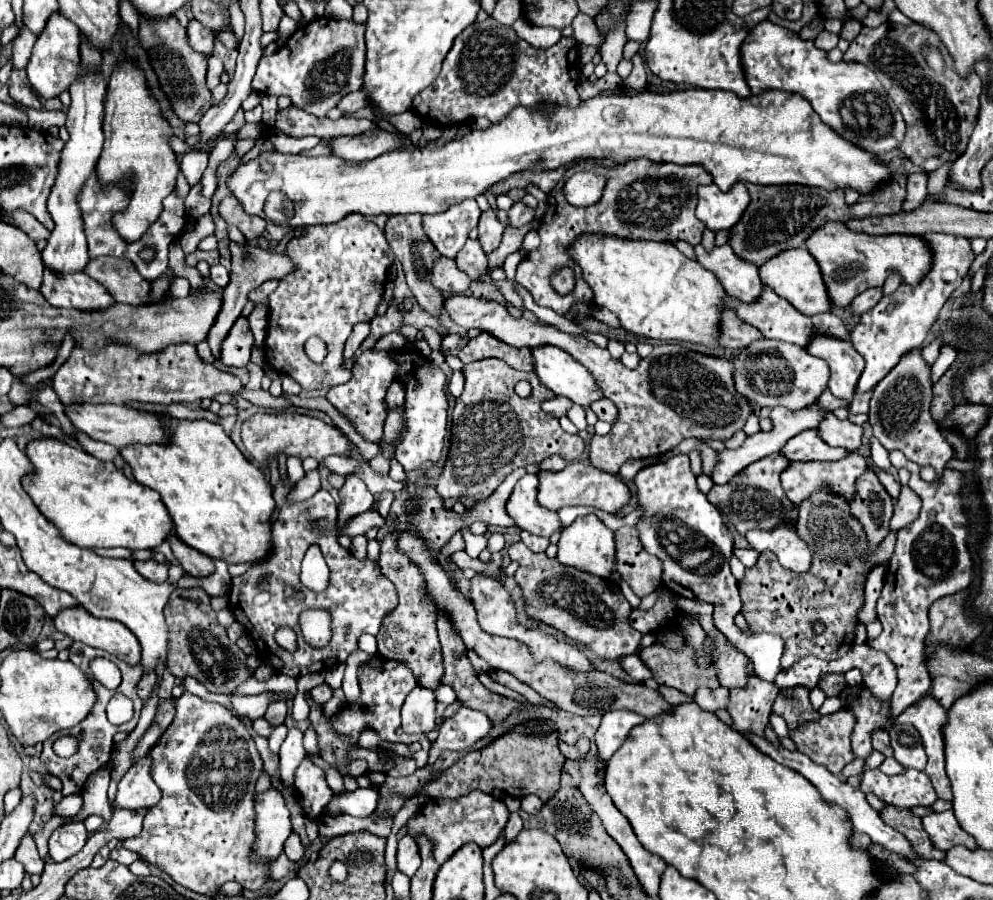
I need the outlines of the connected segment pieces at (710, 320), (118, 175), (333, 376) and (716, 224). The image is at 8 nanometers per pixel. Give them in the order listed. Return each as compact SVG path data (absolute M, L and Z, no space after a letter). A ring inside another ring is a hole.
M582 235L570 247L570 255L582 267L584 279L594 291L594 303L618 315L622 327L634 335L656 341L690 341L710 349L718 349L718 335L722 313L728 309L724 303L726 291L716 275L704 269L698 261L688 259L670 243L616 239L604 235Z
M124 61L110 79L108 85L108 95L106 95L106 117L104 117L104 149L102 155L96 163L96 173L102 185L132 185L132 193L130 193L130 205L124 213L116 213L114 215L114 227L118 229L118 233L126 239L126 241L138 241L140 235L158 219L160 211L162 211L162 199L168 197L174 189L176 189L176 173L178 173L178 159L174 155L174 151L168 145L168 137L172 135L170 125L166 123L166 119L160 113L158 101L150 95L144 73L132 63L132 61Z
M348 215L346 219L334 225L314 225L306 227L302 237L292 237L288 241L288 255L298 265L288 277L280 279L278 289L270 295L270 315L268 315L268 333L264 339L264 353L266 363L270 369L290 375L294 381L302 385L306 391L314 389L330 389L342 385L350 379L352 371L342 367L344 365L344 343L352 333L352 327L360 321L370 321L376 317L376 307L382 301L384 285L388 281L388 267L394 263L394 253L382 233L372 221L362 215ZM318 335L328 345L328 355L322 365L316 365L304 353L304 343Z
M714 183L698 187L696 217L712 231L732 229L750 203L744 183L736 183L728 193L722 193Z

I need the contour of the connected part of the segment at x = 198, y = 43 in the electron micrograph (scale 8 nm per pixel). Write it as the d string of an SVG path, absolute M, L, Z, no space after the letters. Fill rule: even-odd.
M192 19L188 23L188 41L190 41L190 47L198 53L204 53L204 55L212 55L214 51L214 41L216 41L216 35L214 31L206 29L202 23L198 23L196 19Z

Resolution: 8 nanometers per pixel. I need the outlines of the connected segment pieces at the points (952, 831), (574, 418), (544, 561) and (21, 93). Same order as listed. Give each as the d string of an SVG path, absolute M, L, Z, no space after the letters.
M954 811L930 813L922 817L922 827L930 835L930 841L940 851L948 851L954 845L964 845L968 849L976 849L976 841L962 831L960 823L954 817Z
M572 405L570 411L566 413L568 419L582 431L582 425L586 425L586 419L584 419L584 407L578 407L578 405Z
M522 541L510 545L508 553L510 559L520 563L516 581L524 591L530 617L552 625L602 659L620 659L640 651L642 635L632 629L628 621L632 607L614 581L604 581L574 567L564 567L558 559L548 559L546 553L532 553Z
M12 69L8 87L10 87L10 97L28 109L62 109L64 111L64 107L58 99L40 99L34 93L24 69Z

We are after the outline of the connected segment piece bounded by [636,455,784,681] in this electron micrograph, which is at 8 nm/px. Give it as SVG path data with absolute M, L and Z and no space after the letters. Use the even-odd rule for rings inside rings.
M676 455L666 463L642 469L636 475L636 495L638 505L644 509L644 517L636 525L640 541L648 553L662 561L664 587L680 597L716 605L720 611L720 615L716 615L716 629L722 631L736 649L752 659L758 677L774 681L782 671L780 657L784 653L784 641L779 635L770 633L750 637L736 627L734 617L740 613L742 601L738 595L738 583L728 565L734 549L734 537L724 525L720 511L698 491L688 455Z

